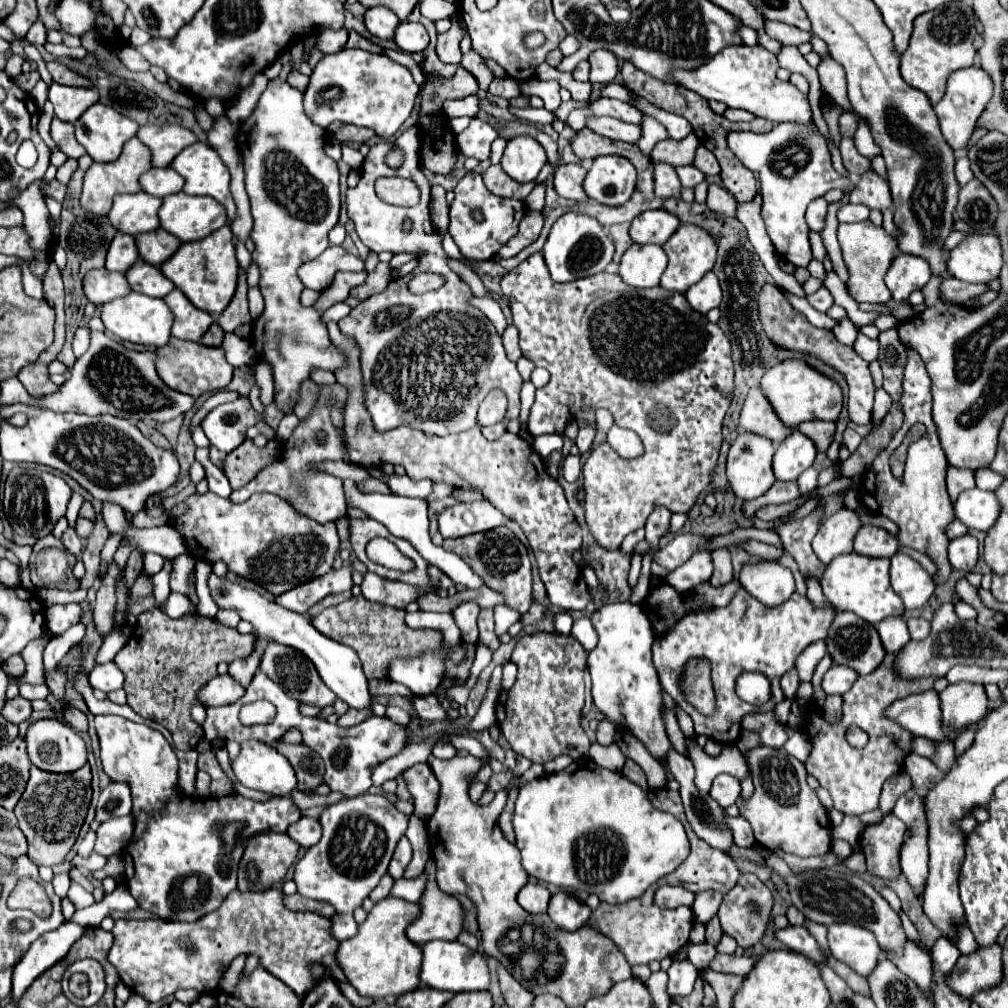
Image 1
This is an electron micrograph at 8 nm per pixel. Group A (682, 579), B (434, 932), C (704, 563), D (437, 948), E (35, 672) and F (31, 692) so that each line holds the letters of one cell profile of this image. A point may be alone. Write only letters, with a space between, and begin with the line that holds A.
A C
B
D
E
F

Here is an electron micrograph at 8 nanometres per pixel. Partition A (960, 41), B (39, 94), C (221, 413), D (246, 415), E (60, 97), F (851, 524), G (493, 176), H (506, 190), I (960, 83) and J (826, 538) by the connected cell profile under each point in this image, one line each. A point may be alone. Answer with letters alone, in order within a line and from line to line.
A
B
C D
E
F J
G H
I

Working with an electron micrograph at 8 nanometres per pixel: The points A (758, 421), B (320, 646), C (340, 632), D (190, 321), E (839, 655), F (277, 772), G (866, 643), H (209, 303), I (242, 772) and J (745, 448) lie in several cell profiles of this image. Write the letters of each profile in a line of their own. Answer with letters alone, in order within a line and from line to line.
A
B
C
D
E G
F I
H
J

